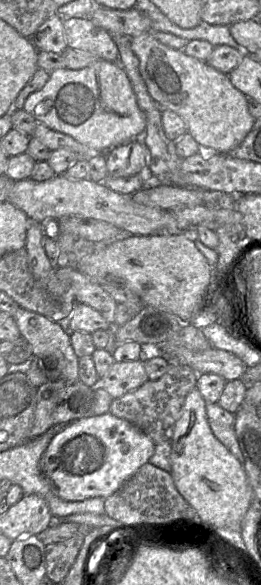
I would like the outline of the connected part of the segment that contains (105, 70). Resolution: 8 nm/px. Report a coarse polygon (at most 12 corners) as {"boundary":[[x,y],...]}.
{"boundary":[[118,62],[54,70],[23,109],[99,152],[146,118]]}

